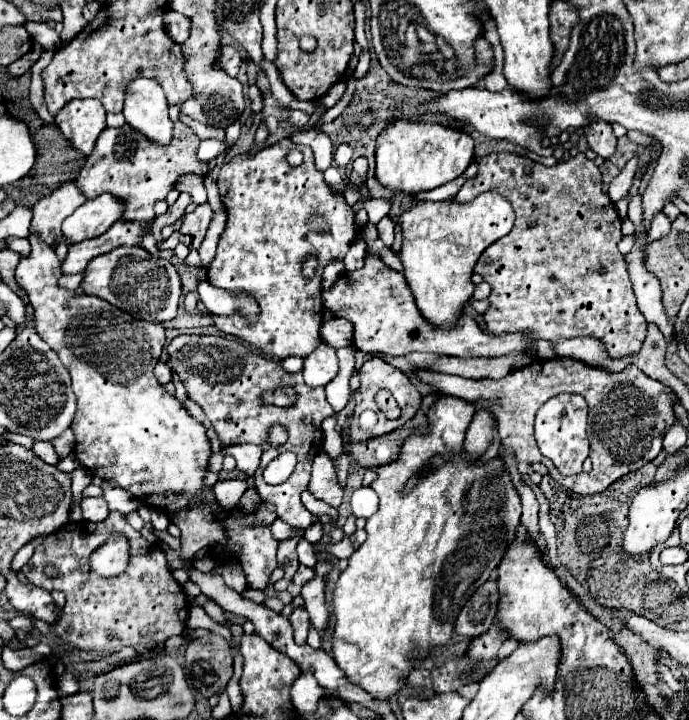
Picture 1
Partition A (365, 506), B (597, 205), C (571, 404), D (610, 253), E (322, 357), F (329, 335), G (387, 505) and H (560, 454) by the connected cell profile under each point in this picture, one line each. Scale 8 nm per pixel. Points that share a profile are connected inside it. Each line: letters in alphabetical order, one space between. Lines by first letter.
A
B D
C H
E
F
G

